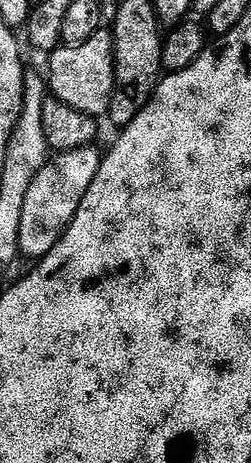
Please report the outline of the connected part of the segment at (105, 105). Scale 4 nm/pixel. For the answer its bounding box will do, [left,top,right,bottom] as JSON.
[47,28,115,116]

